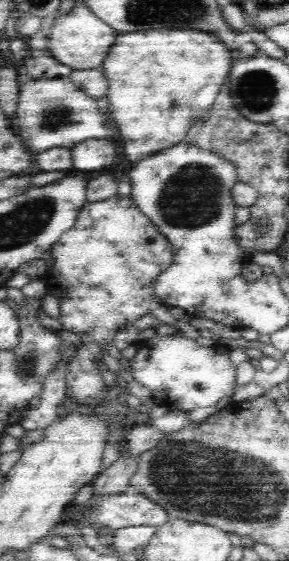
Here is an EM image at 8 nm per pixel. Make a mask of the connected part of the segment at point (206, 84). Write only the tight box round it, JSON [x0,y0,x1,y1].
[102,29,233,166]

